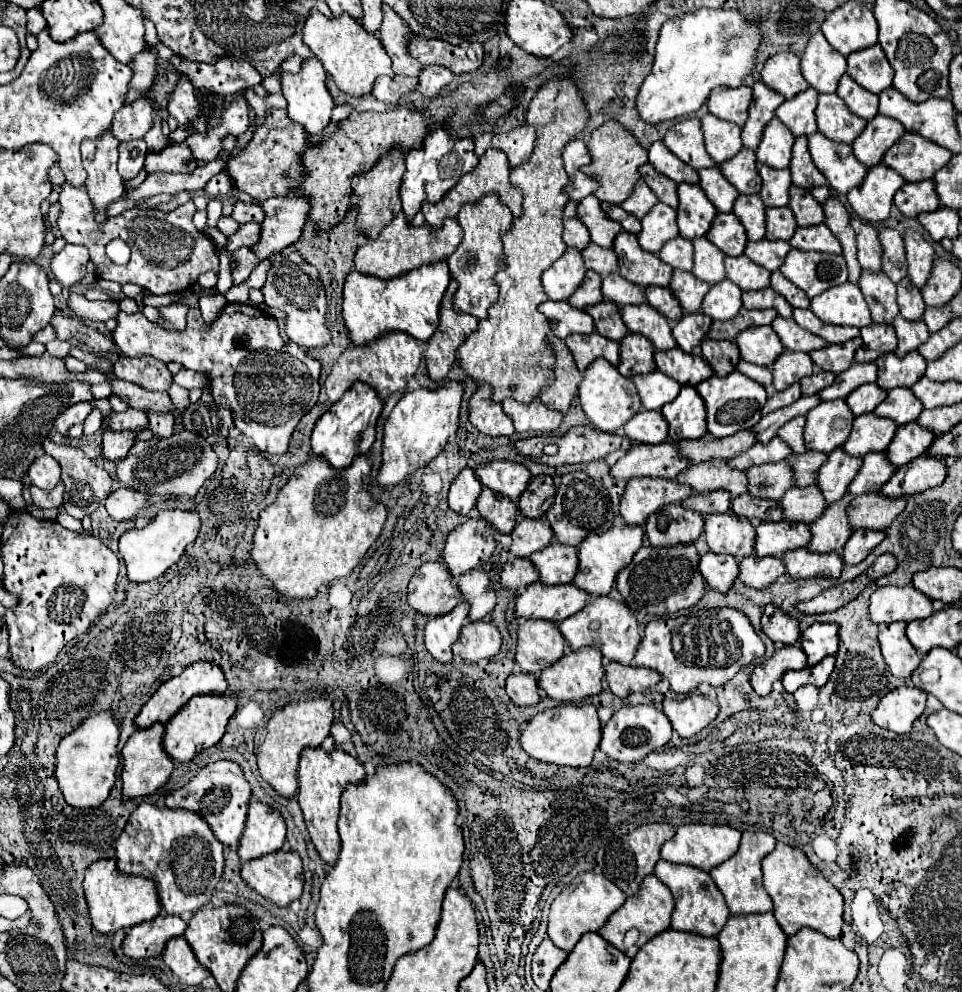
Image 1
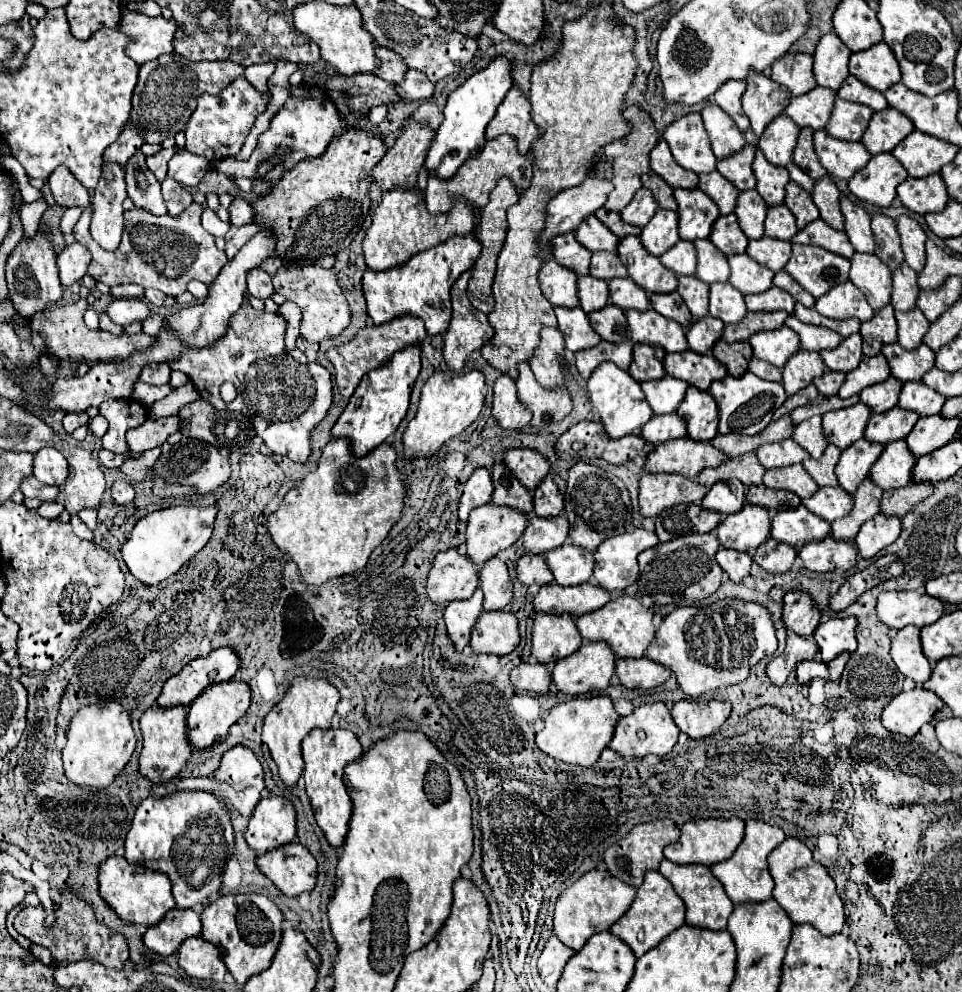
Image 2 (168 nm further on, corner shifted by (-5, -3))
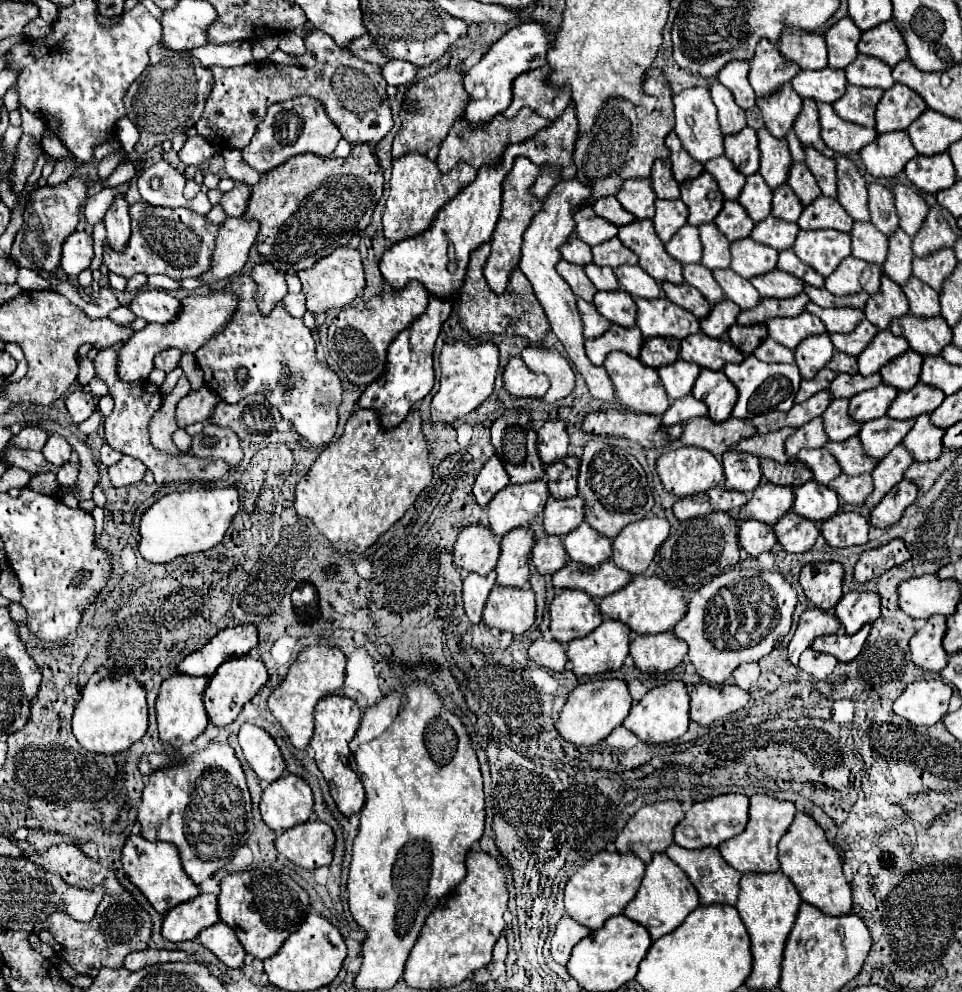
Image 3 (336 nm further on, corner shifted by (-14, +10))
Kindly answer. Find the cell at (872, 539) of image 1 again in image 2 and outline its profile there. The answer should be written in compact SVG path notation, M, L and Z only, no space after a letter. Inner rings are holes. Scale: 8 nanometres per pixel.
M877 513L873 519L865 521L855 537L857 551L863 559L869 559L877 555L881 549L891 545L901 533L901 519L899 517L887 517L883 513Z

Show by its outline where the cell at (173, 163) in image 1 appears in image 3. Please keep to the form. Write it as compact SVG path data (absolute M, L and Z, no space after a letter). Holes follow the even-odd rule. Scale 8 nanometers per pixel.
M194 136L194 138L186 140L186 144L178 152L178 156L186 166L198 166L198 164L210 160L212 156L216 156L216 148L202 136Z

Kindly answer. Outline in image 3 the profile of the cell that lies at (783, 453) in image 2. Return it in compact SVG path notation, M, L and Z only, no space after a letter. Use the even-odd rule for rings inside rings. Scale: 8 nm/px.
M810 420L808 424L796 428L796 432L792 436L786 438L786 456L794 458L798 450L802 448L822 448L824 442L828 442L828 436L824 436L824 428L822 428L822 420Z

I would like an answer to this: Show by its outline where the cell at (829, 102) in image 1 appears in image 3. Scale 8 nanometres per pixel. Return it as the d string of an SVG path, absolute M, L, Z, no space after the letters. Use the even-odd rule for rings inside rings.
M848 84L846 94L840 100L836 100L832 108L846 122L854 122L860 126L874 126L874 112L876 104L882 98L882 92L884 90L880 88L862 88Z

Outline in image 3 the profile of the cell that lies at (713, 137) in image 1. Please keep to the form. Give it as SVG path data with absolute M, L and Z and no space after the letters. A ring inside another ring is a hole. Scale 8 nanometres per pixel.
M716 82L710 86L710 96L718 108L718 122L722 126L722 134L732 136L740 132L746 126L746 116L742 108L736 108L736 102L732 100L732 94L728 92L728 88Z

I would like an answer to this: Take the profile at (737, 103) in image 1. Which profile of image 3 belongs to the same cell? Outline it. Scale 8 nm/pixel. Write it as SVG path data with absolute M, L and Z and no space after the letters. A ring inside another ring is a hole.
M734 60L718 76L718 80L734 94L734 100L742 110L748 110L748 108L756 106L756 94L752 92L750 84L748 84L748 70L750 70L748 62Z

